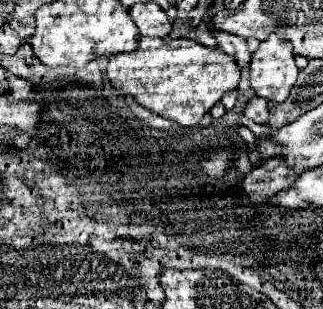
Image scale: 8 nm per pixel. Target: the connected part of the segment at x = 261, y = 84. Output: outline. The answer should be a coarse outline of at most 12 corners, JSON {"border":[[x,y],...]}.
{"border":[[270,34],[250,62],[250,86],[284,102],[298,78],[290,42]]}

